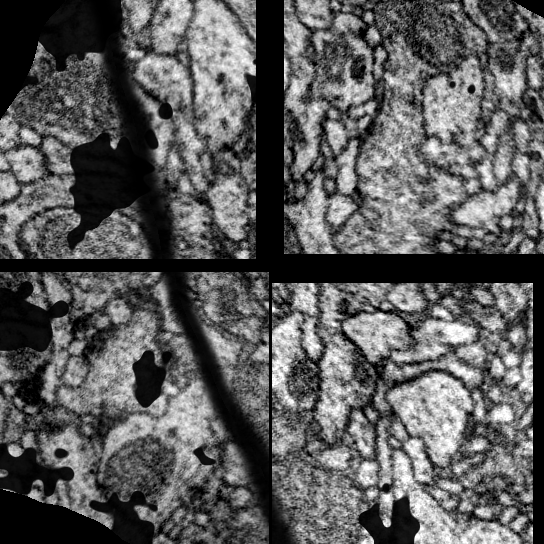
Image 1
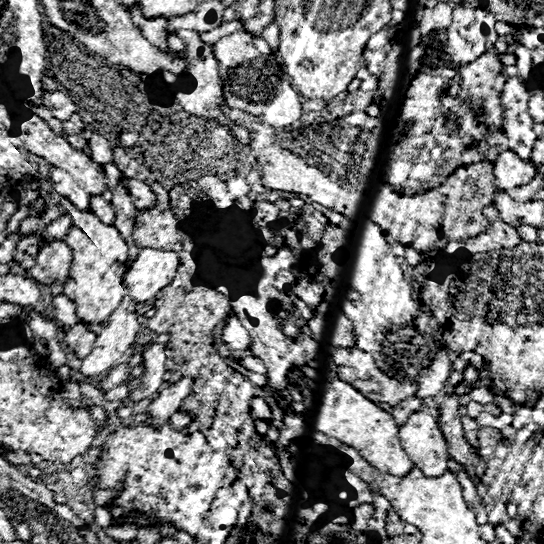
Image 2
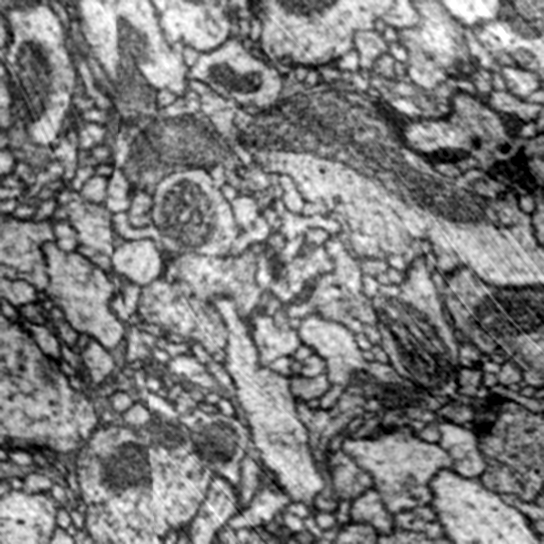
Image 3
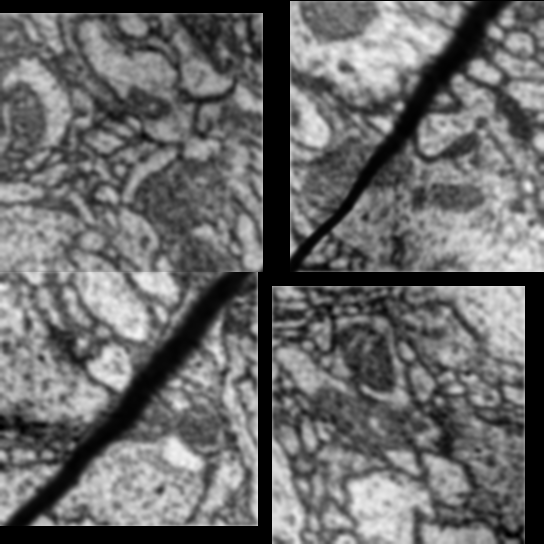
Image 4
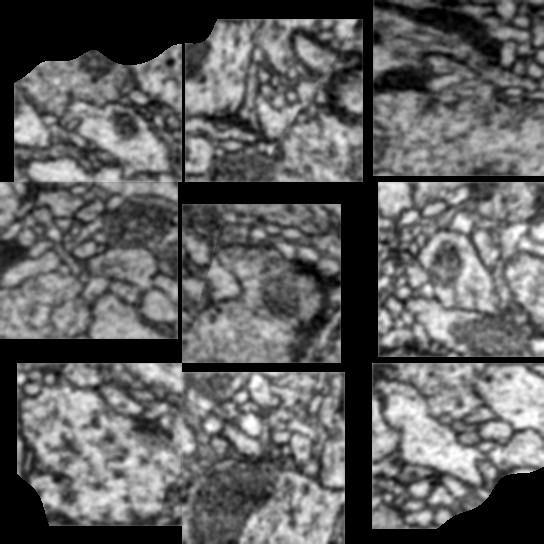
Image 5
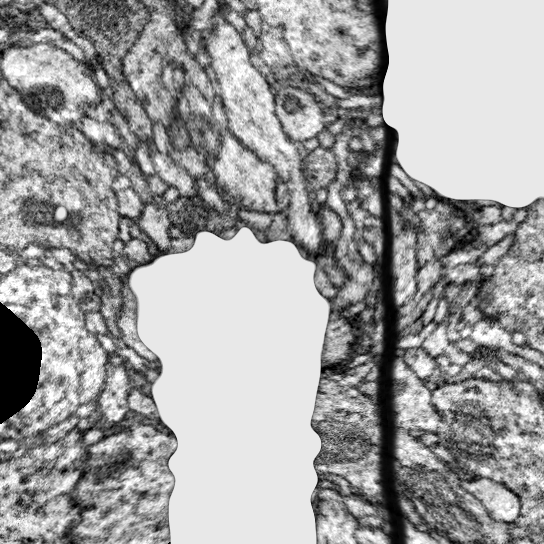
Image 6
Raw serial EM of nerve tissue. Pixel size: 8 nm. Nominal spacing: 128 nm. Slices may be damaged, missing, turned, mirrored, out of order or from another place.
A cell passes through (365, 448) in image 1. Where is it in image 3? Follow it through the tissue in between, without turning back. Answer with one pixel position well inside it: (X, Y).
(140, 211)

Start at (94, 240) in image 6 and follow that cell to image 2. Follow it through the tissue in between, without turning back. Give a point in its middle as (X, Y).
(53, 262)

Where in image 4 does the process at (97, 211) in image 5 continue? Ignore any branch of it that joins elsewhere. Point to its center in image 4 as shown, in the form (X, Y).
(129, 155)

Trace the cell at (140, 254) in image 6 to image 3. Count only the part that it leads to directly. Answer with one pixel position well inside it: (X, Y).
(65, 235)

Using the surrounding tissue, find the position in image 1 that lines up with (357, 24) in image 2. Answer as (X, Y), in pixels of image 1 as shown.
(136, 429)

